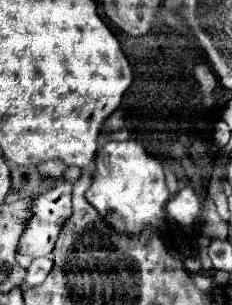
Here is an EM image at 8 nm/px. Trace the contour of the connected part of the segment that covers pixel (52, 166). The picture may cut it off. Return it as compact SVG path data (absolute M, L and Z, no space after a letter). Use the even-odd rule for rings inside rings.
M47 161L47 163L39 165L39 173L43 177L53 177L53 179L61 177L65 173L65 169L67 169L67 165L61 163L61 161Z

